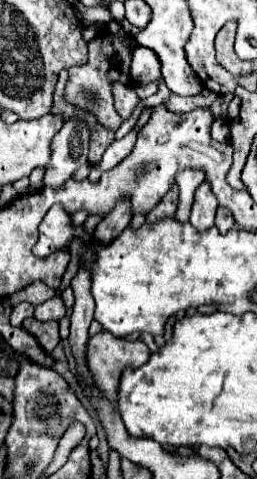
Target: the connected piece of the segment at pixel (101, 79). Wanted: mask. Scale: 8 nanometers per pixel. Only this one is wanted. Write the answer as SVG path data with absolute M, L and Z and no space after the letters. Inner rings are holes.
M111 32L99 34L93 42L89 42L89 64L69 68L69 82L65 88L65 98L75 107L93 112L99 118L99 122L105 122L105 126L109 126L111 130L117 130L121 126L121 116L113 108L111 82L113 80L119 80L125 84L131 82L131 78L125 76L125 74L129 74L127 64L131 62L131 54L133 54L133 48L129 46L129 42L123 36L115 36ZM87 92L89 92L89 98L85 96Z

